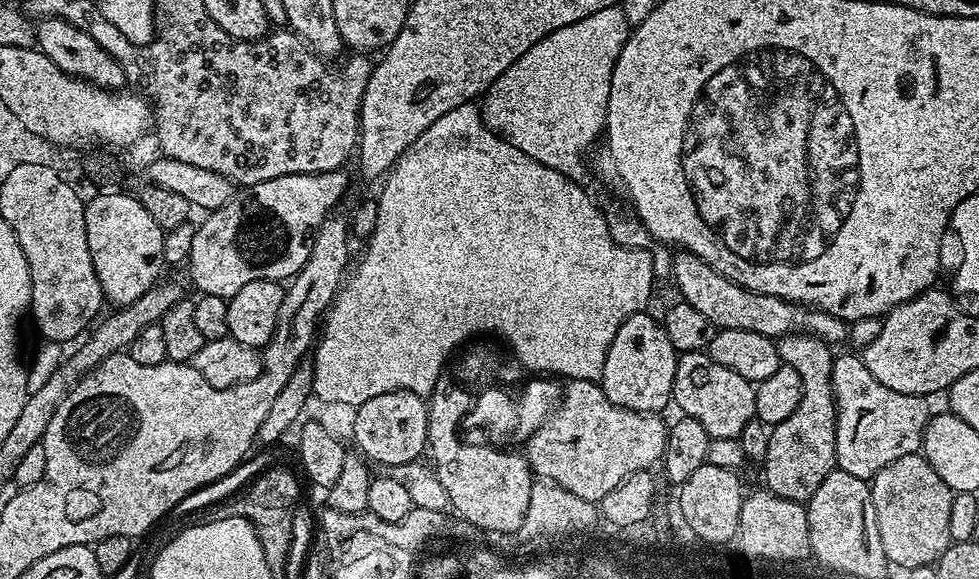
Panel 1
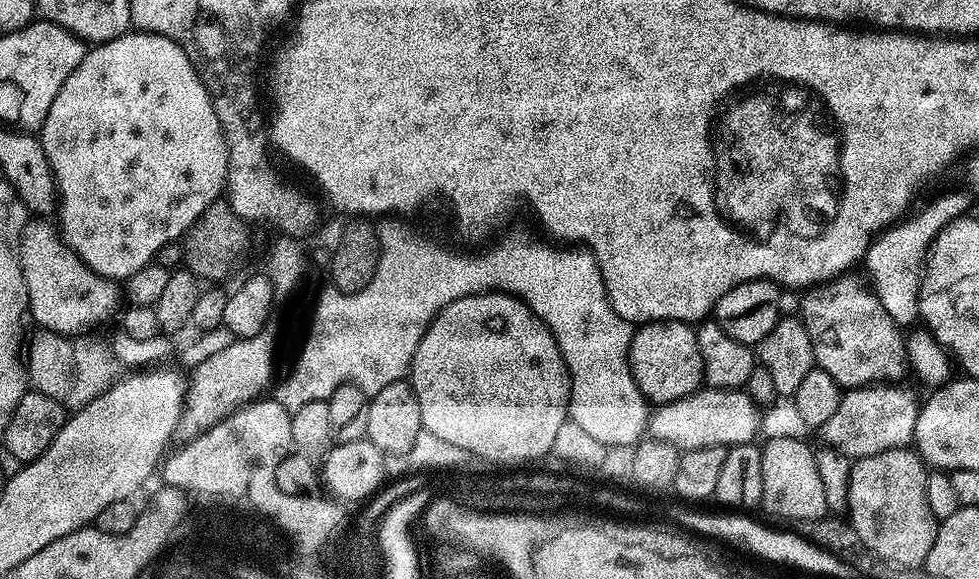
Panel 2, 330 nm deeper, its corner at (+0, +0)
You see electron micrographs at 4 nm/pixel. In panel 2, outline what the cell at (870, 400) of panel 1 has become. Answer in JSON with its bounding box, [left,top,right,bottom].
[798,275,908,390]

